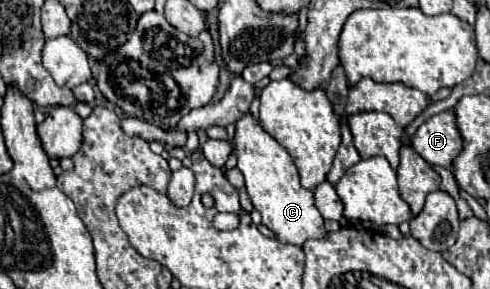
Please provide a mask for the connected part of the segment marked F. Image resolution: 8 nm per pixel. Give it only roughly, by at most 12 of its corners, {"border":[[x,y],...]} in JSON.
{"border":[[455,113],[429,117],[411,147],[427,163],[449,167],[463,149]]}

